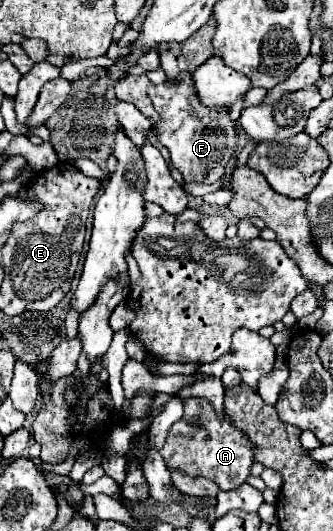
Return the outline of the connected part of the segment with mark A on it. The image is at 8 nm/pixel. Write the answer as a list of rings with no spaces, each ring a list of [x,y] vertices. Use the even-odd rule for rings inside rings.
[[[189,397],[185,399],[185,415],[181,421],[177,421],[169,435],[167,443],[161,449],[161,455],[171,469],[181,469],[189,475],[207,477],[211,481],[217,481],[221,491],[231,491],[245,483],[245,479],[251,473],[253,465],[253,443],[231,425],[231,421],[223,415],[217,417],[215,409],[207,399],[201,397]],[[189,417],[199,417],[201,427],[193,427],[187,423]]]

